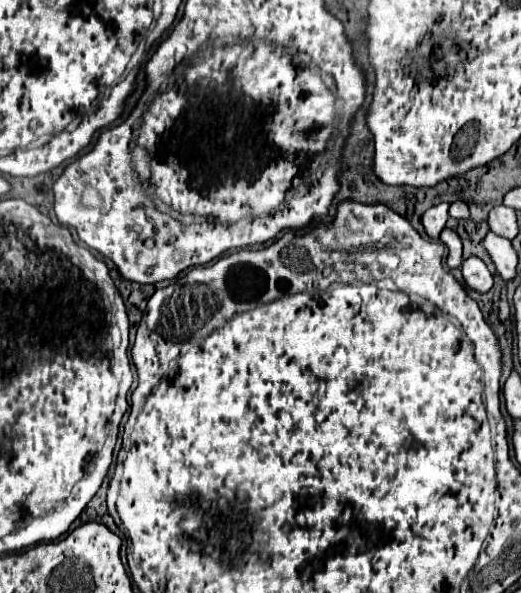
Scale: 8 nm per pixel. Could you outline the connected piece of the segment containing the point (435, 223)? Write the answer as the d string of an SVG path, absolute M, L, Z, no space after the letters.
M446 202L444 204L436 204L430 210L426 210L424 216L422 216L422 224L424 224L426 234L436 240L440 236L440 232L444 230L446 220L448 220L448 204Z

